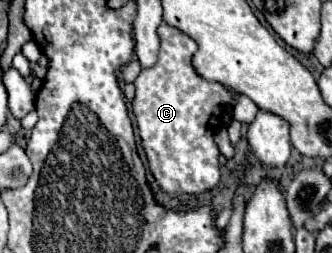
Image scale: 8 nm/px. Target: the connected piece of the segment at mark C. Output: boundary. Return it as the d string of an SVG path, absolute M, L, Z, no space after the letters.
M165 22L159 28L159 36L161 36L161 52L159 52L157 64L153 68L141 70L139 78L135 80L137 94L133 100L133 112L137 118L139 136L141 136L151 172L165 192L169 192L171 196L187 194L187 192L199 194L199 192L215 188L221 176L219 150L213 140L213 126L219 126L221 110L223 106L231 102L231 92L223 84L207 82L201 76L197 76L193 66L189 64L193 52L197 52L197 44L189 40L189 36L185 36L183 32L177 32L177 28L169 28Z

